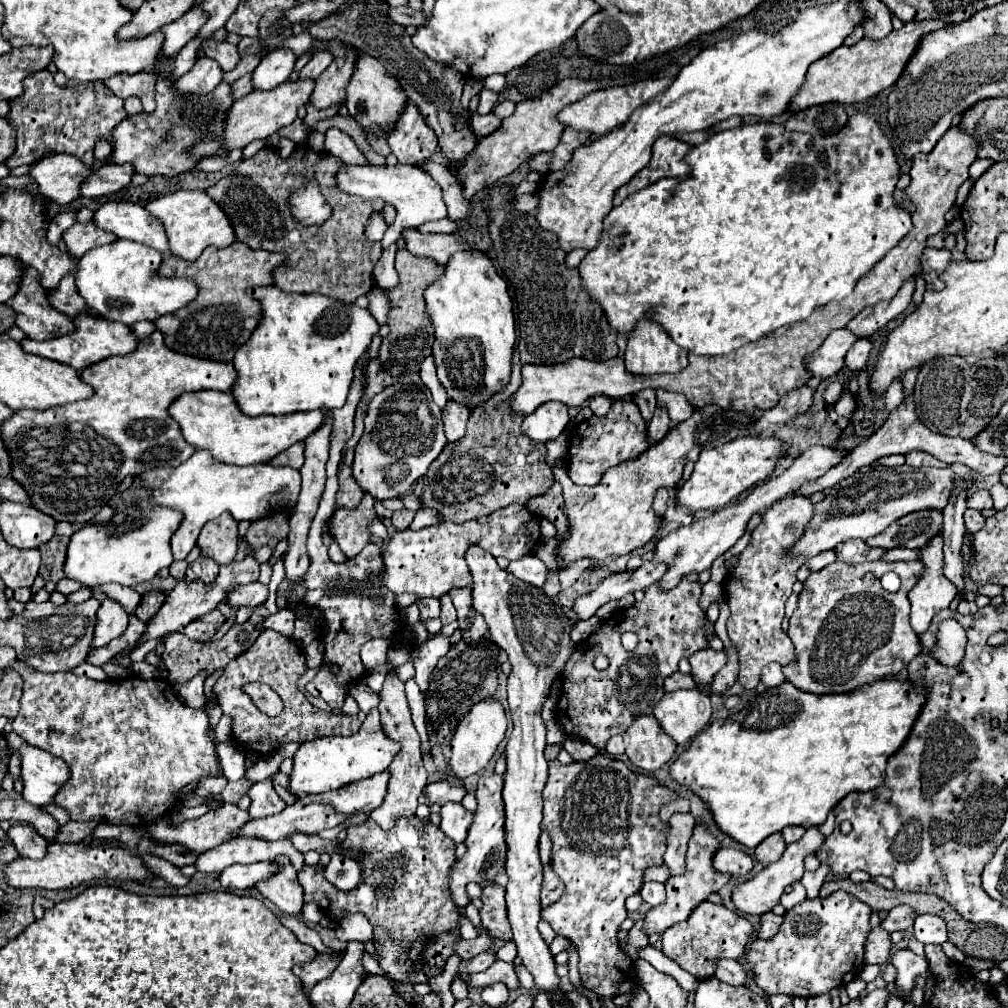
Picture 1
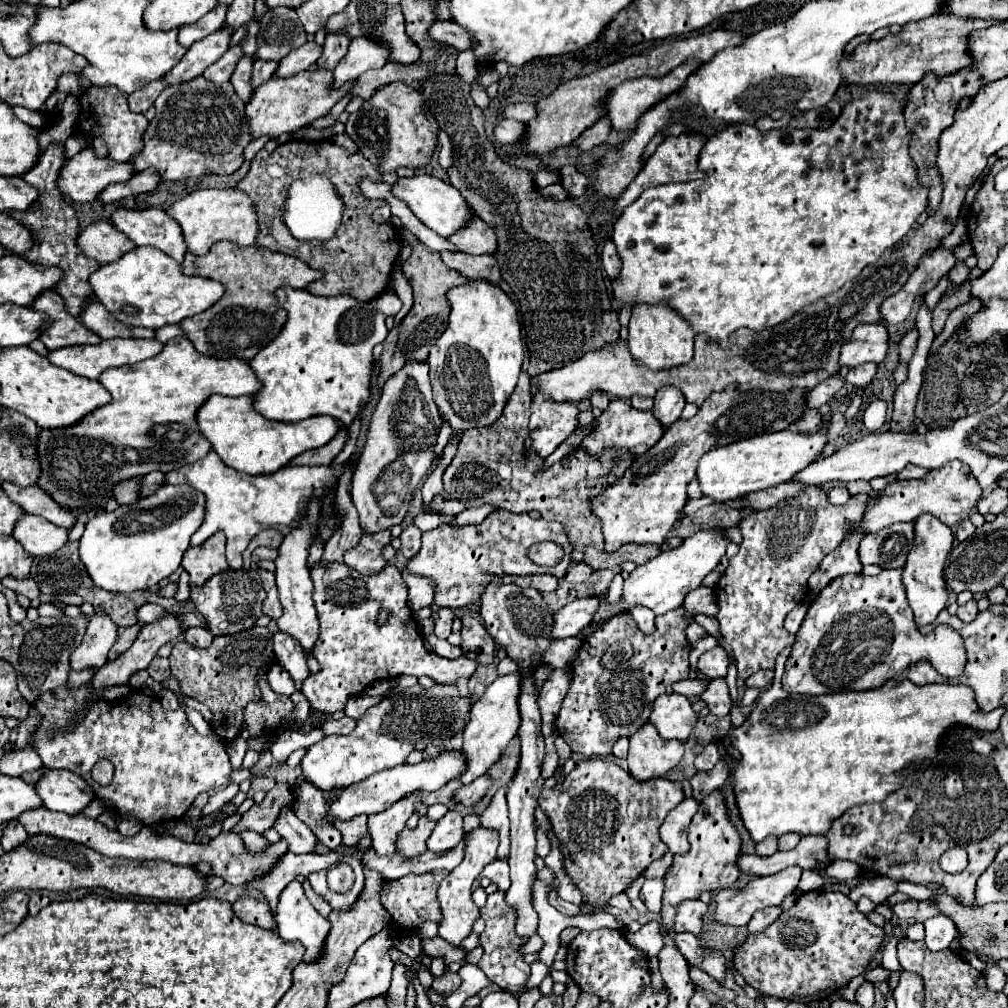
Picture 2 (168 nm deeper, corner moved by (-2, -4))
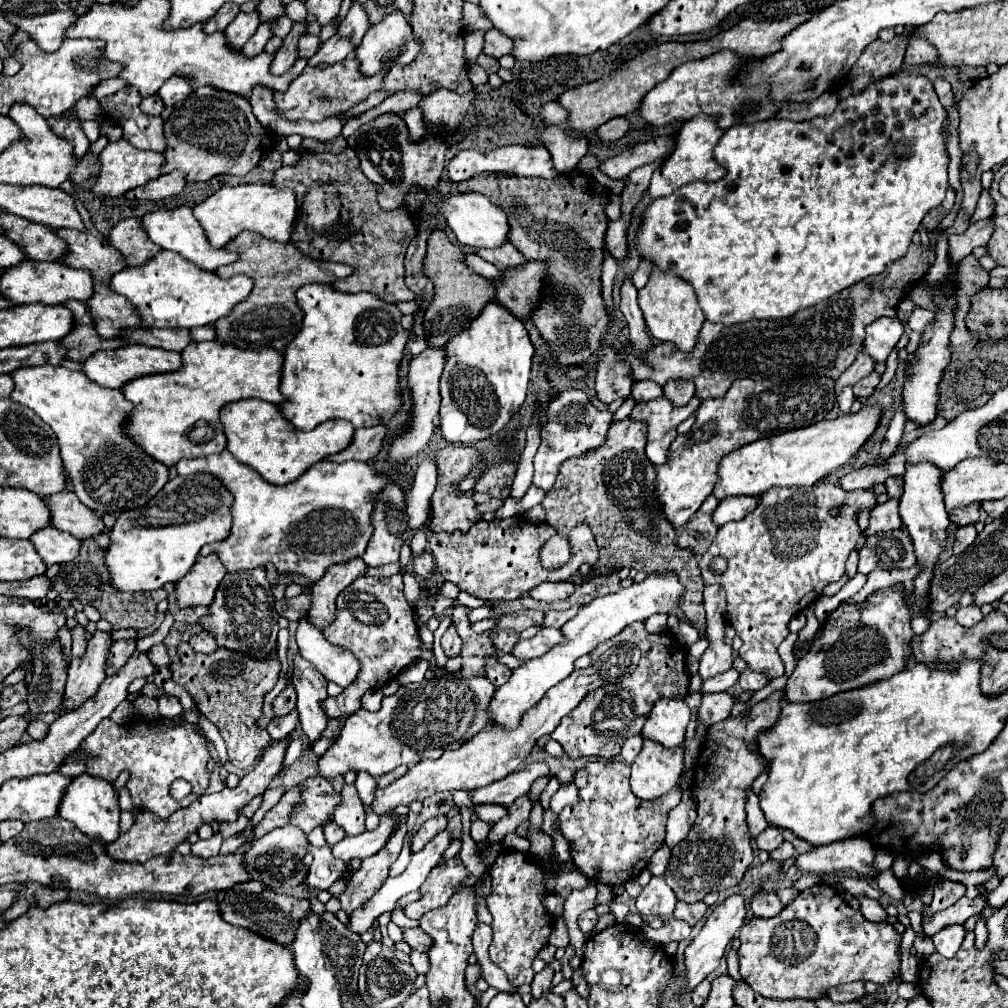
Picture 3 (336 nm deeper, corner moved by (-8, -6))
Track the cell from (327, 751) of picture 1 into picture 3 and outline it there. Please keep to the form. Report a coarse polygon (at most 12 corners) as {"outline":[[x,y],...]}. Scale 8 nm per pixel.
{"outline":[[437,674],[347,718],[319,760],[381,778],[491,722],[485,676]]}

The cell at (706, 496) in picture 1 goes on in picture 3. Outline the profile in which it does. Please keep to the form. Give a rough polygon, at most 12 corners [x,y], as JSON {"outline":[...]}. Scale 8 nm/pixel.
{"outline":[[881,406],[761,438],[719,466],[713,496],[813,486],[879,426]]}

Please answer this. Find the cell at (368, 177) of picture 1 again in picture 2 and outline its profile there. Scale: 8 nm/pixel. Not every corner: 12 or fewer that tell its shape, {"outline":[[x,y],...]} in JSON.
{"outline":[[435,176],[397,178],[395,198],[439,236],[469,220],[465,198]]}

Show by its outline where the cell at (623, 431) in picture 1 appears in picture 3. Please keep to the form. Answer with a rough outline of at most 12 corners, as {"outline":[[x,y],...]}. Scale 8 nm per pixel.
{"outline":[[665,396],[639,402],[631,418],[649,426],[647,458],[663,464],[677,426],[699,396],[677,408]]}

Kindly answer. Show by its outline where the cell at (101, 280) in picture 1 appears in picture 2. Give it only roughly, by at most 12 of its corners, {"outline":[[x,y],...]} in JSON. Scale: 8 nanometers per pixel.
{"outline":[[141,246],[89,276],[117,320],[153,330],[225,292]]}

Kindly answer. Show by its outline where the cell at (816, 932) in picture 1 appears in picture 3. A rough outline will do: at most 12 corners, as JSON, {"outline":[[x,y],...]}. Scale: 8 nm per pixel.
{"outline":[[827,884],[739,930],[759,996],[895,982],[901,934]]}

